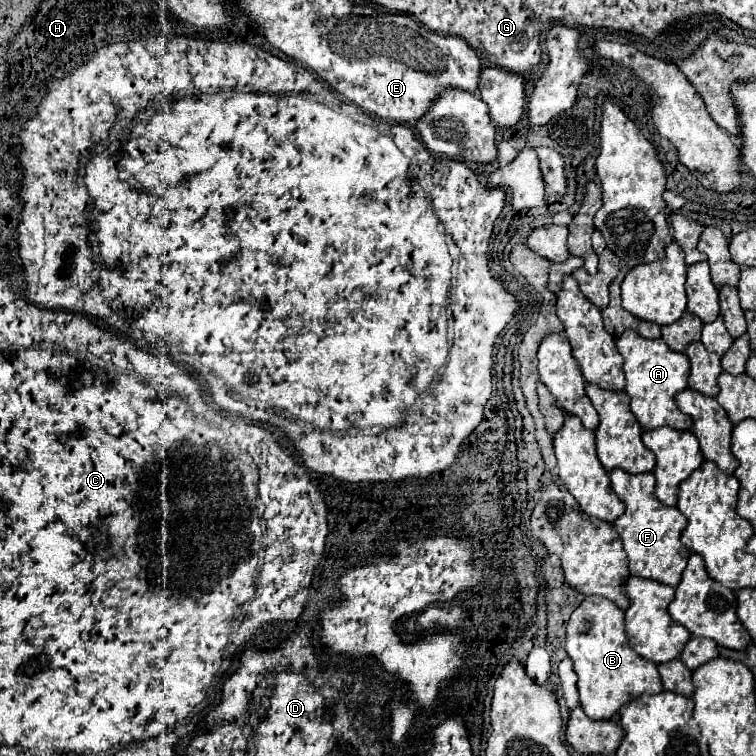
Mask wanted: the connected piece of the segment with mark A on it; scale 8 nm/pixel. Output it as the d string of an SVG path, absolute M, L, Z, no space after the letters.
M626 332L622 338L616 338L616 348L624 358L624 376L626 376L626 392L630 396L630 410L644 430L656 430L660 426L670 426L674 430L692 430L692 418L682 414L676 406L674 396L688 388L690 362L686 354L678 354L660 340L648 340L640 334Z

